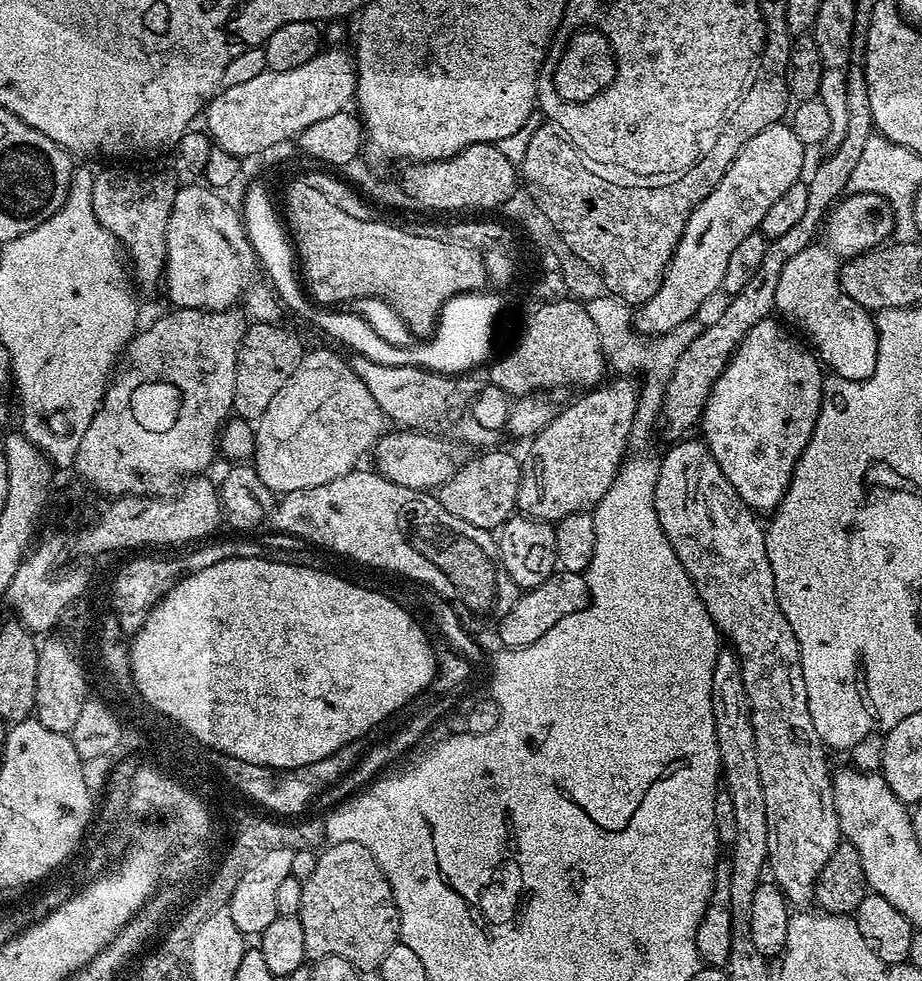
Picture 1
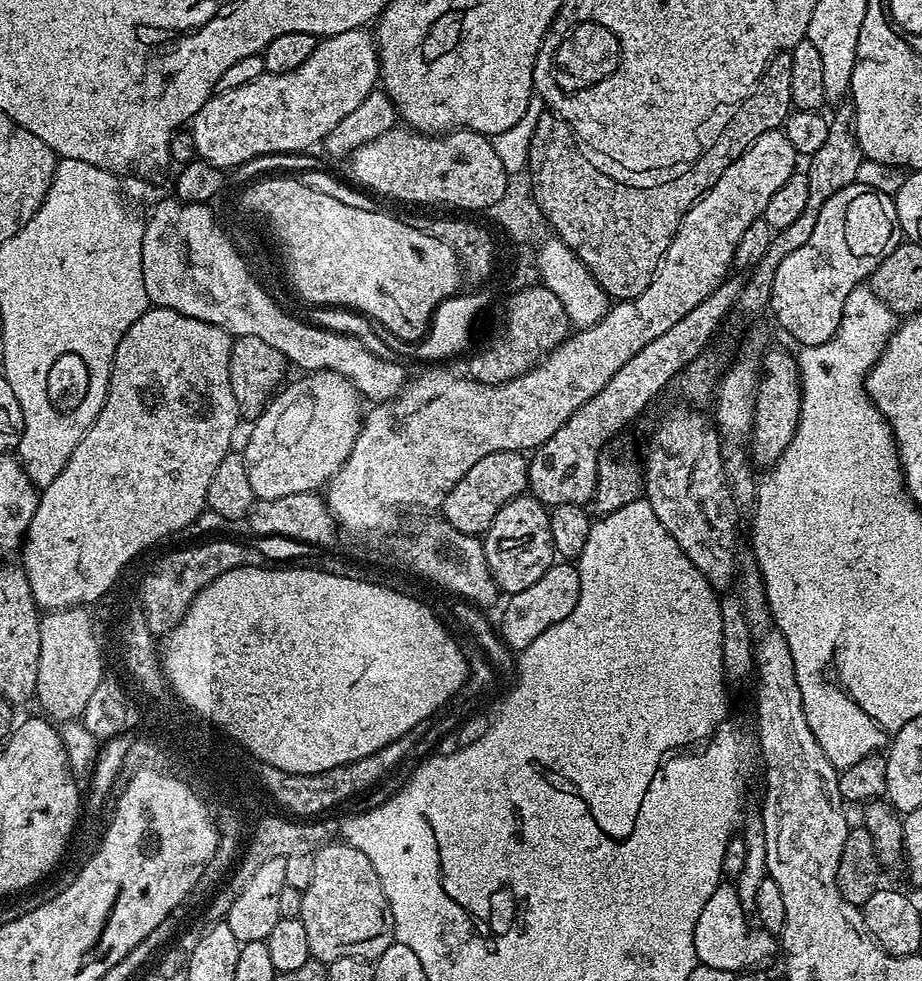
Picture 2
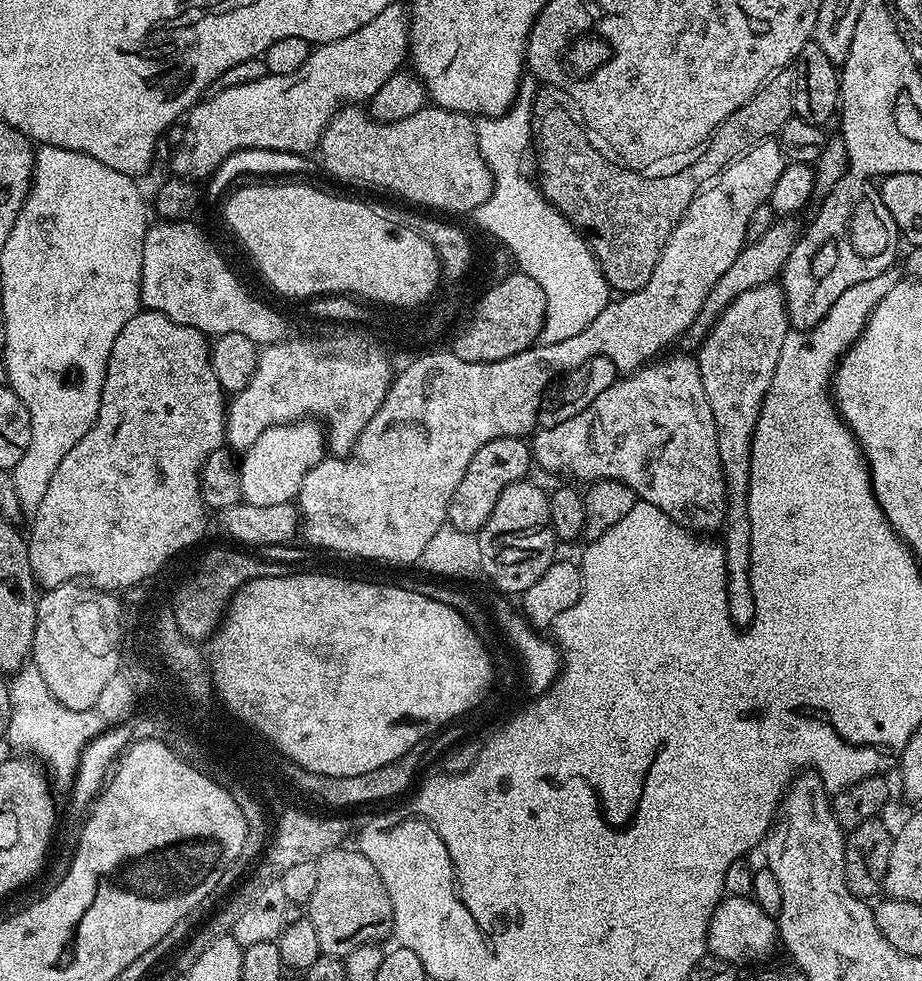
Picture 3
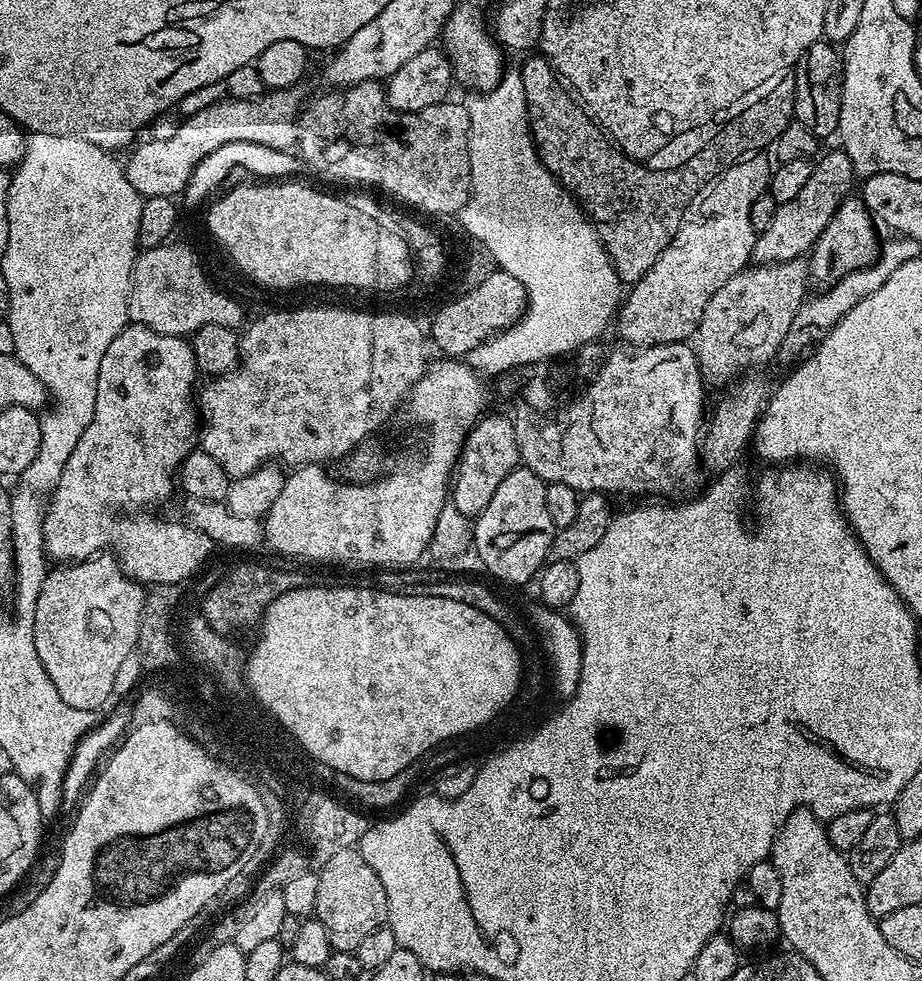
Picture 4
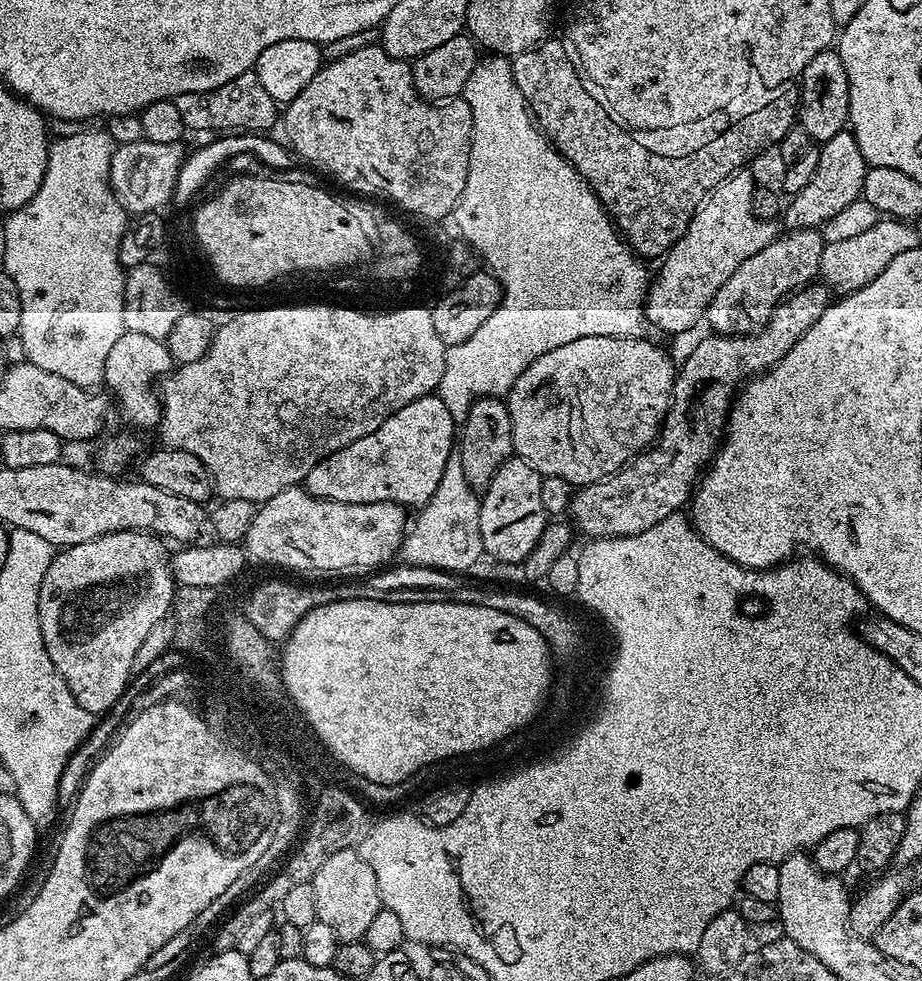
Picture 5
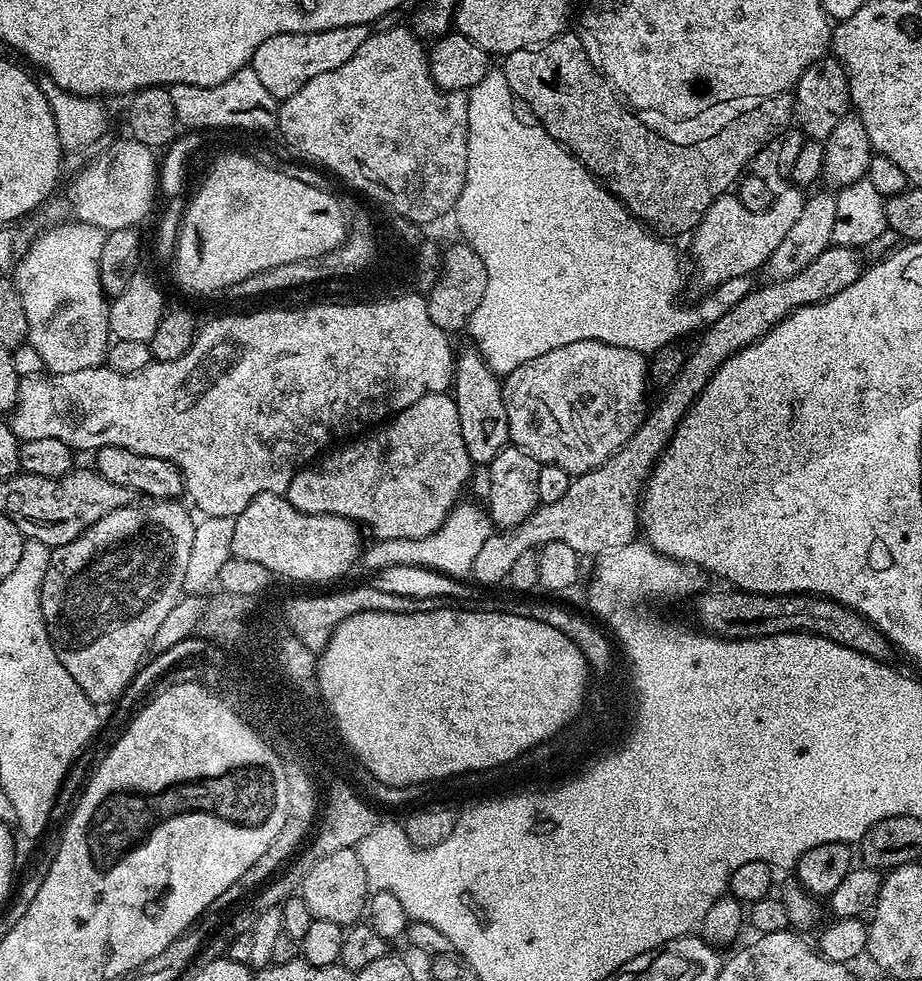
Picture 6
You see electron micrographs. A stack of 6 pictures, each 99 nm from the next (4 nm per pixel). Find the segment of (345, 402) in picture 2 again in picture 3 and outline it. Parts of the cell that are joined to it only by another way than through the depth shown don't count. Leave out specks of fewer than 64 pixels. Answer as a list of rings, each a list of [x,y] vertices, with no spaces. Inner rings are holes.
[[[311,418],[293,424],[275,424],[262,430],[258,442],[243,453],[240,466],[240,499],[254,506],[293,503],[299,497],[302,478],[326,456],[326,432]]]

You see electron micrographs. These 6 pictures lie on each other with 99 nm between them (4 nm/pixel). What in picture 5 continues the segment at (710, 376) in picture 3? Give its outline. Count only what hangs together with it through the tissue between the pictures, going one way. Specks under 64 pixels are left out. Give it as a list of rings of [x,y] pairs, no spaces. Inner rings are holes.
[[[814,228],[788,230],[777,235],[770,246],[758,250],[758,254],[746,258],[746,262],[742,262],[726,282],[722,282],[722,290],[714,294],[706,313],[706,324],[712,327],[709,329],[722,336],[735,336],[752,334],[763,328],[784,297],[820,276],[822,250],[826,243],[820,234]]]

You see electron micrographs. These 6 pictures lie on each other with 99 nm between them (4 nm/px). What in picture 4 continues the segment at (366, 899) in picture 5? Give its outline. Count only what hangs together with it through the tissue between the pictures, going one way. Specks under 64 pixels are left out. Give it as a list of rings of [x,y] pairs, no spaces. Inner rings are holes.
[[[347,848],[318,872],[318,902],[314,913],[315,919],[326,926],[330,942],[337,952],[355,952],[358,942],[367,938],[371,932],[385,927],[388,918],[386,890],[378,882],[378,874],[366,866],[366,858],[356,848]]]

